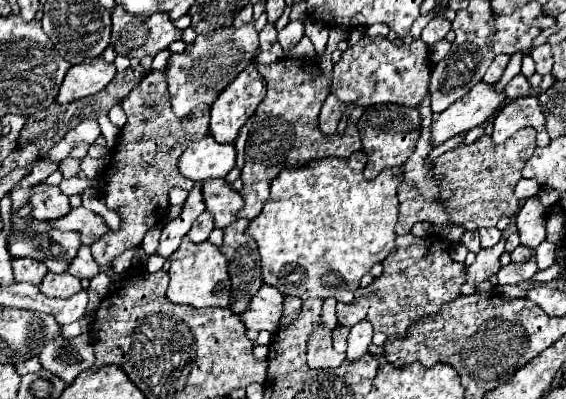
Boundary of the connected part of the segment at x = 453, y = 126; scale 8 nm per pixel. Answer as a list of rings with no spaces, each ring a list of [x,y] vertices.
[[[484,81],[476,83],[462,99],[436,115],[432,121],[432,143],[440,145],[454,135],[486,123],[488,117],[504,105],[504,101],[506,95],[504,91],[498,91],[496,85],[488,85]]]

